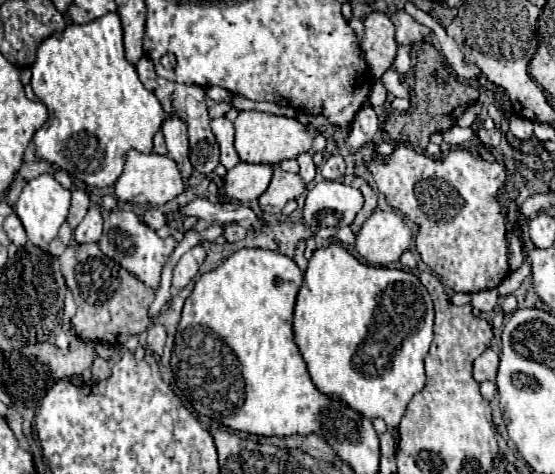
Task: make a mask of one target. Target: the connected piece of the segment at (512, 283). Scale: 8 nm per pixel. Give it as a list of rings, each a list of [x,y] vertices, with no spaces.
[[[526,260],[515,271],[511,271],[503,282],[497,287],[499,295],[506,297],[512,294],[522,284],[523,280],[531,274],[531,266]]]

